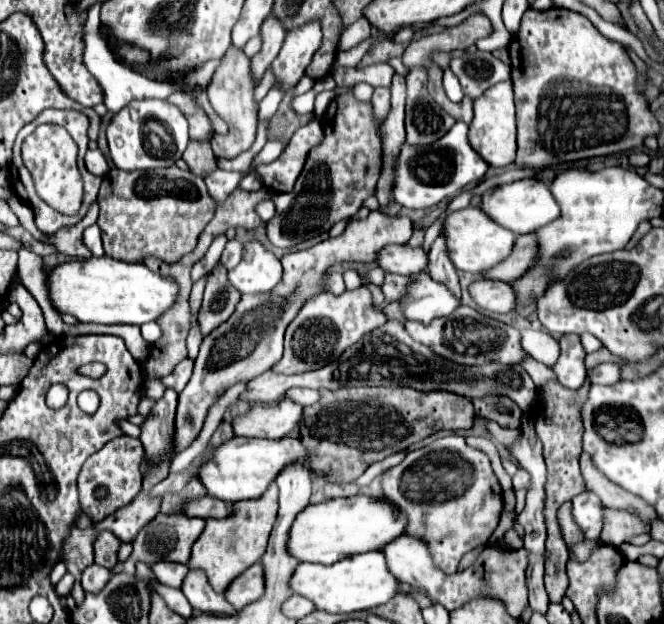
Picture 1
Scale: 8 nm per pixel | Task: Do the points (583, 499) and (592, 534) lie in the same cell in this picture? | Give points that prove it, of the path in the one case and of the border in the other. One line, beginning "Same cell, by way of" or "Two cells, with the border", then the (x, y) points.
Same cell, by way of (577, 505), (594, 530)

